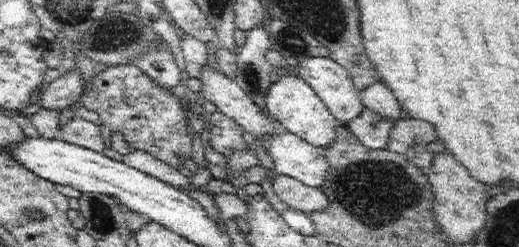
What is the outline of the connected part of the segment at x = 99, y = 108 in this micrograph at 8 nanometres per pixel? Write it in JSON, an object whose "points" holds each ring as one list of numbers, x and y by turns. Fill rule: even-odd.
{"points":[[135,62,107,65,105,70,93,76,80,102,84,108,97,112,102,124,108,126,111,132,122,132,130,150,146,150,178,170,182,167,179,157,192,159,192,135,186,131,190,114,185,101,172,95,170,89,152,82]]}

